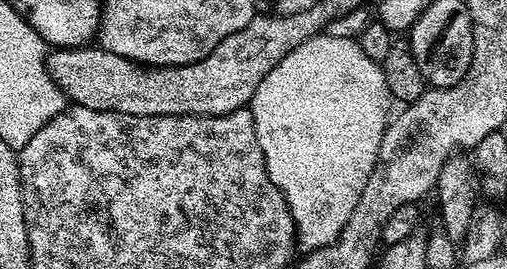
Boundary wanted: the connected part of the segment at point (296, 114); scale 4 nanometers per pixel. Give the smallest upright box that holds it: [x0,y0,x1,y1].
[247,31,391,251]

